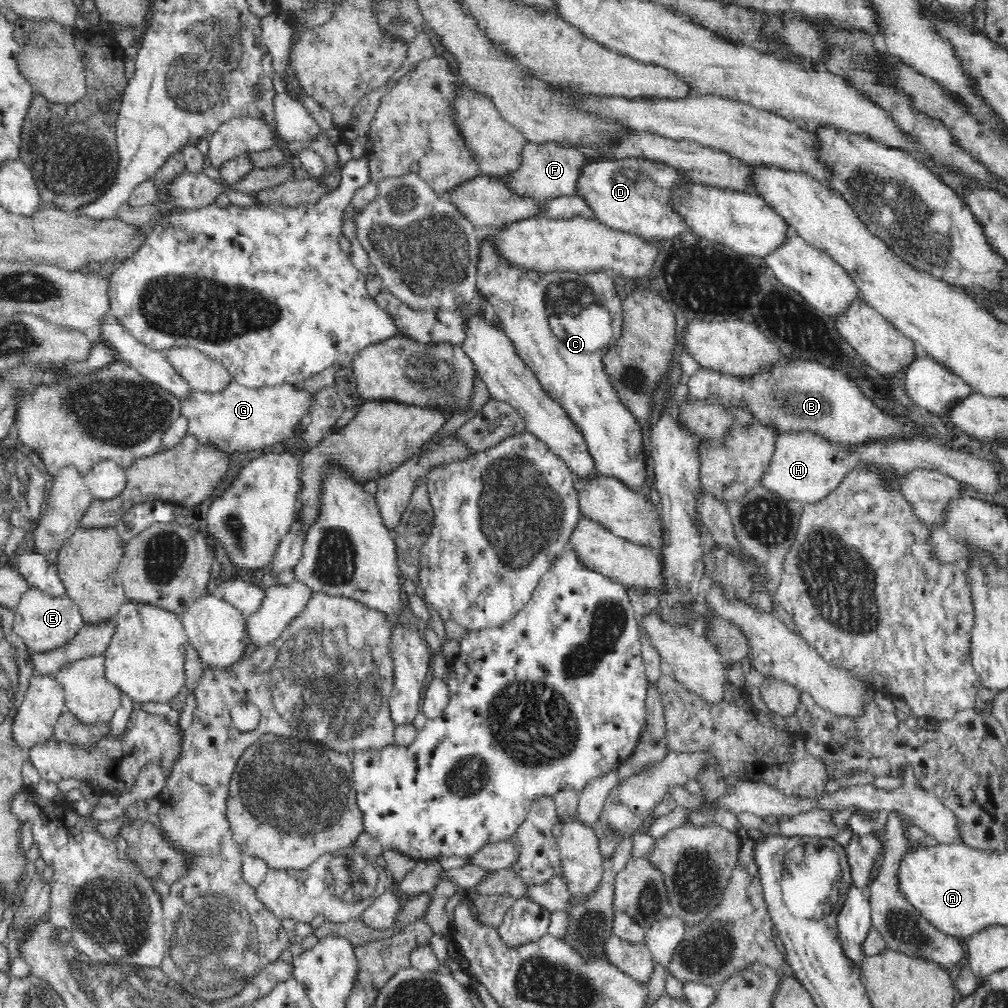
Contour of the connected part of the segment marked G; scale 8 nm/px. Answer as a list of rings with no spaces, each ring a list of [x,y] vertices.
[[[233,380],[224,390],[222,390],[222,392],[209,393],[208,391],[193,391],[193,395],[190,396],[189,399],[180,399],[180,404],[182,405],[181,414],[188,417],[188,433],[198,437],[201,441],[213,444],[221,451],[232,454],[233,452],[252,452],[253,450],[260,451],[268,446],[274,446],[274,444],[280,444],[281,442],[286,442],[286,440],[292,440],[294,436],[299,434],[298,429],[301,424],[306,424],[310,417],[312,406],[314,406],[314,394],[312,394],[312,392],[308,392],[308,390],[304,389],[302,385],[286,384],[253,389],[252,387],[244,386]]]

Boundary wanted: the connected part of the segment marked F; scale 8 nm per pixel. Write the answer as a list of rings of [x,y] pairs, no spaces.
[[[529,141],[522,150],[522,164],[516,172],[506,174],[504,180],[518,191],[520,195],[534,198],[536,201],[556,199],[561,196],[576,195],[578,178],[582,169],[587,165],[584,151],[568,144],[561,144],[554,141],[533,143]]]

